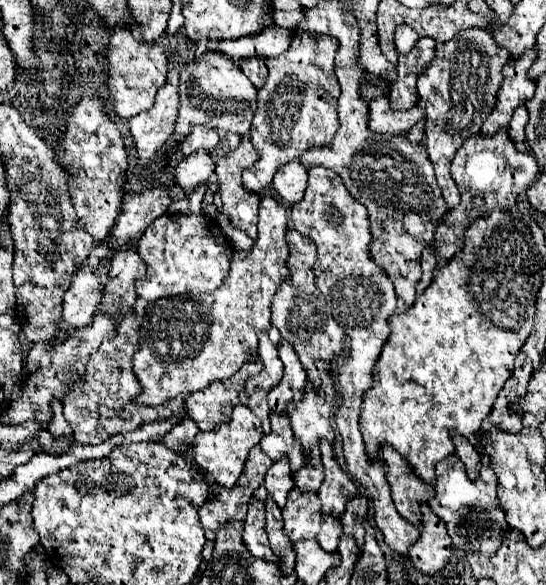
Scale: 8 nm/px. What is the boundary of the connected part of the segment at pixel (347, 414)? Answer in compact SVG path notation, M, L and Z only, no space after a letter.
M312 167L308 171L308 189L304 193L304 199L292 205L292 221L296 231L308 235L316 243L316 285L330 303L334 321L340 323L344 333L350 337L348 355L338 367L342 401L334 413L336 427L342 435L342 449L348 473L370 493L376 509L374 519L384 533L386 545L400 555L408 555L410 543L418 539L418 527L414 527L396 511L390 497L390 485L386 481L384 461L370 461L358 425L364 391L372 383L374 363L378 361L380 351L388 341L388 317L396 309L394 285L390 283L390 279L382 277L382 271L378 271L378 265L370 259L370 221L366 215L366 207L362 207L362 203L358 203L346 191L342 179L334 171L326 167Z

